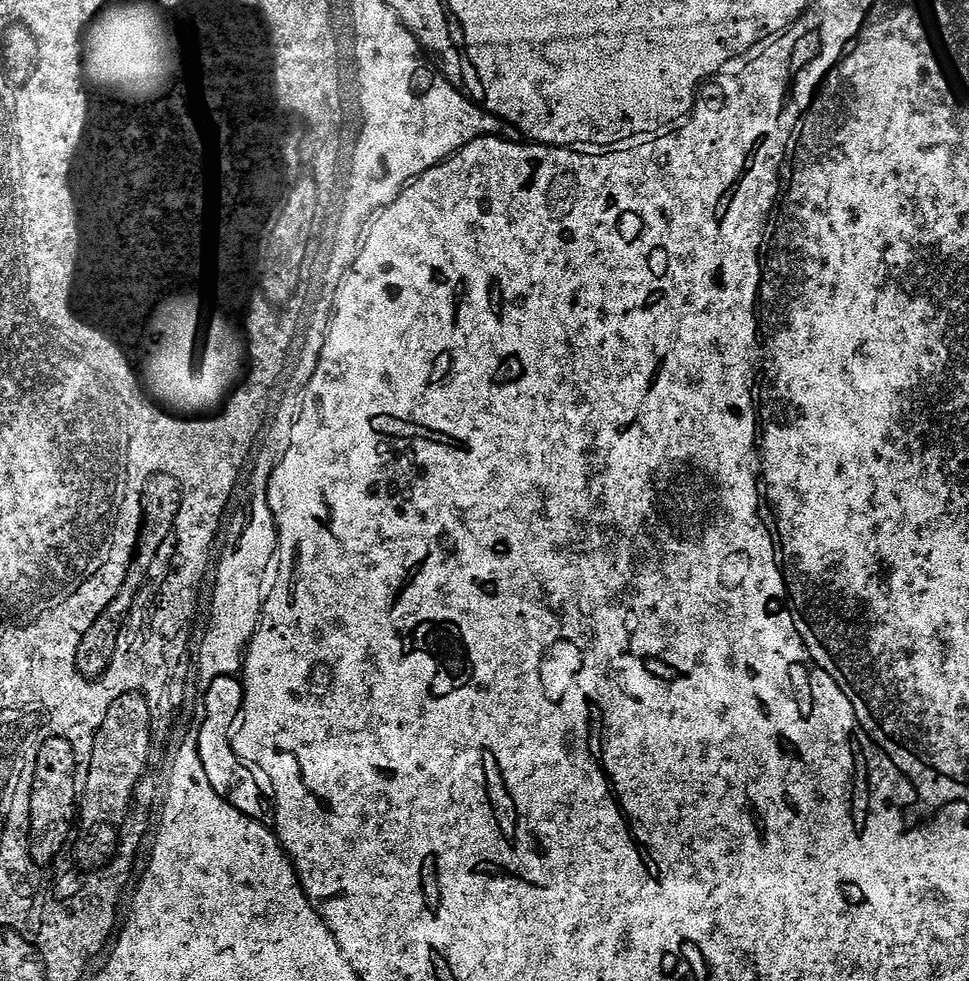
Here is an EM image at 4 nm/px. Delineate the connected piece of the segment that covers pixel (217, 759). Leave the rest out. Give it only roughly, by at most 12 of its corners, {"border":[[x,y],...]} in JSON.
{"border":[[235,675],[212,683],[198,742],[206,782],[224,794],[271,797],[232,748],[243,711]]}

